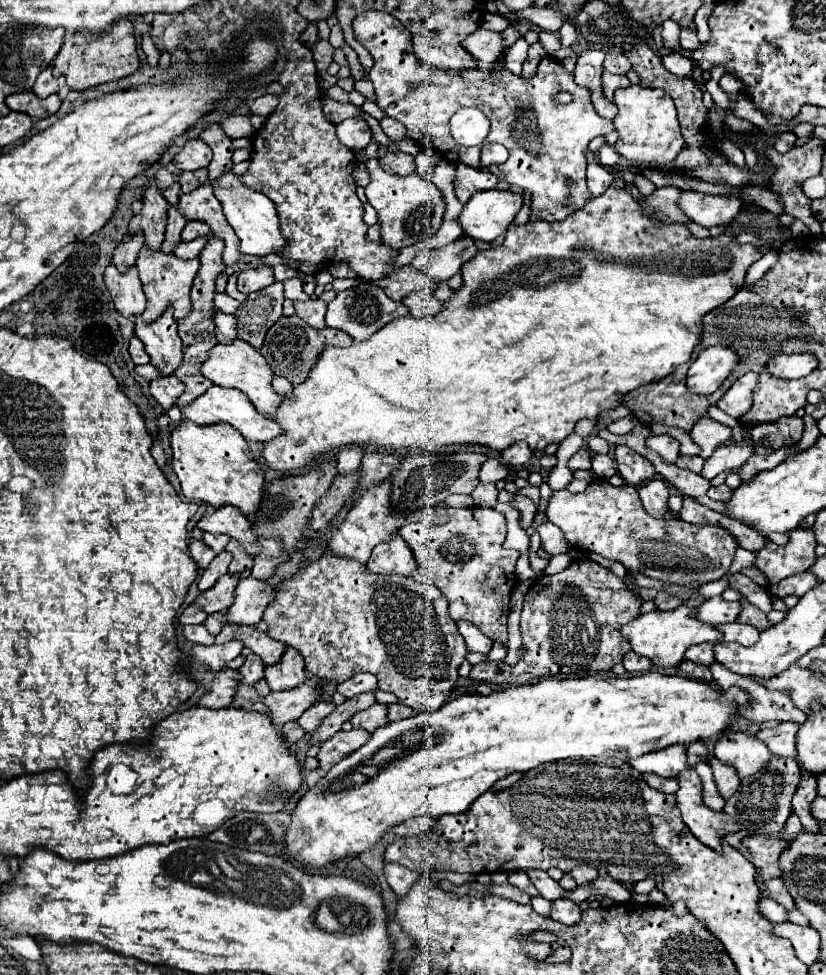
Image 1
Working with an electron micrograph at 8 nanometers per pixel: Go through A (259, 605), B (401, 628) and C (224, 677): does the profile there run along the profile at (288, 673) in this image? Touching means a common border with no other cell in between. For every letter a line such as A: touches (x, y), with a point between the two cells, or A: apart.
A: apart
B: touches (301, 655)
C: apart

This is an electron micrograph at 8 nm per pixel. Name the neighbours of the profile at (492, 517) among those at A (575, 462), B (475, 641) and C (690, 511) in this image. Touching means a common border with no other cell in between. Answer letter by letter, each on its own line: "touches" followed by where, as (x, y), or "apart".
A: apart
B: touches (477, 627)
C: apart

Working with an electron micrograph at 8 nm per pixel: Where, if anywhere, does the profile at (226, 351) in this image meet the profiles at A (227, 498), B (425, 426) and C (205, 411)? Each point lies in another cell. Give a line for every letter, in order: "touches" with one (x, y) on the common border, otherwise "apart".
A: apart
B: touches (278, 406)
C: touches (246, 396)

